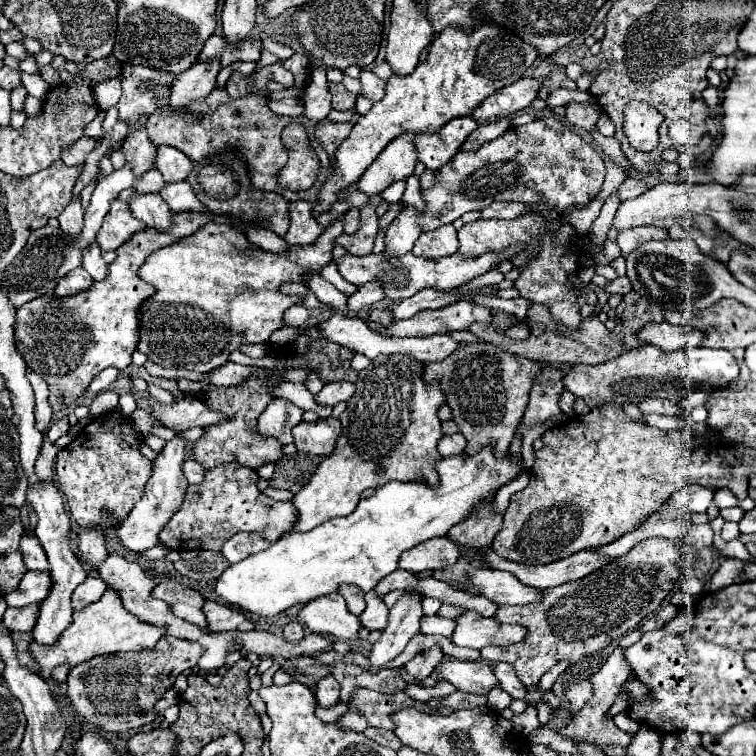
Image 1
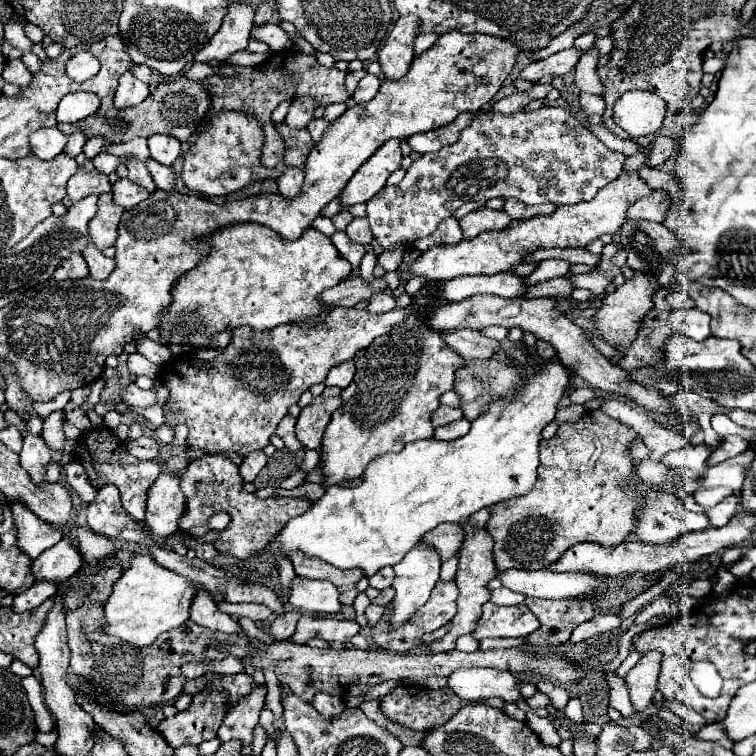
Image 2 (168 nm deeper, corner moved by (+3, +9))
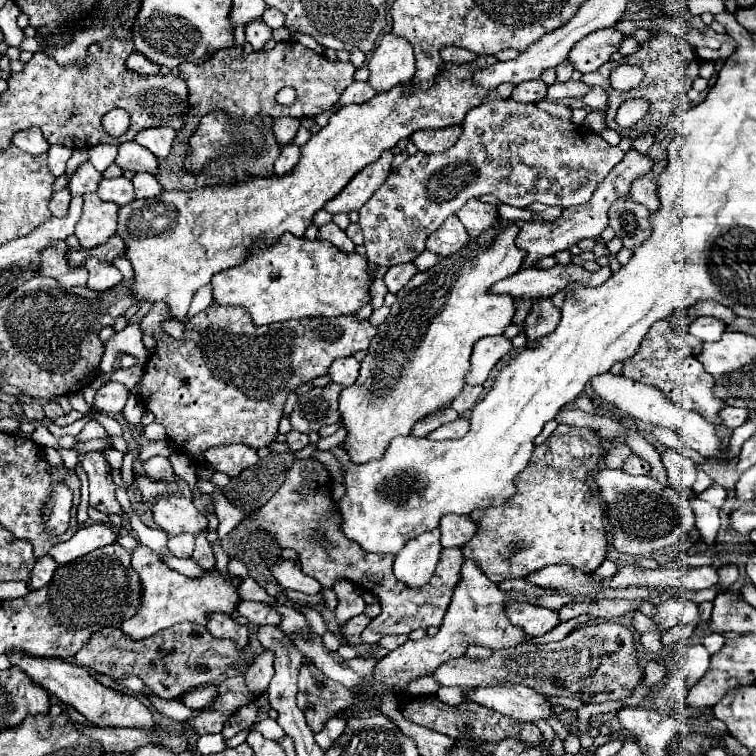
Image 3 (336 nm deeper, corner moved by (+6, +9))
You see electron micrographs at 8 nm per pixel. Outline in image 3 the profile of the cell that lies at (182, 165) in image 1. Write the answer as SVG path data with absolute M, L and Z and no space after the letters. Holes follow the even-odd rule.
M149 127L135 137L135 141L145 149L149 149L157 159L163 159L169 155L173 139L175 139L175 129L169 129L169 127Z

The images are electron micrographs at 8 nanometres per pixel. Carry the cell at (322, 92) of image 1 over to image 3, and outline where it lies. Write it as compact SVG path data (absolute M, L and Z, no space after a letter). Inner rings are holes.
M279 117L279 119L275 119L273 127L271 127L273 133L275 133L275 141L279 145L291 143L295 133L297 133L297 129L299 129L299 125L301 125L301 121L295 119L295 117Z

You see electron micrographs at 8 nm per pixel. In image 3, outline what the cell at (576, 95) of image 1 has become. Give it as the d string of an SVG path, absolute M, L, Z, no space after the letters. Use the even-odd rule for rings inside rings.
M535 79L535 81L523 81L515 85L511 97L513 101L519 101L519 103L537 103L545 99L545 95L547 95L547 85L541 79Z

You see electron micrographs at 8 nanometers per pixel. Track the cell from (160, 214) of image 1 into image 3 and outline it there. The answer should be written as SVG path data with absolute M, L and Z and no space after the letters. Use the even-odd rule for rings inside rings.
M117 177L117 179L101 179L99 189L97 189L99 199L111 201L121 205L129 205L135 199L133 183L127 177Z

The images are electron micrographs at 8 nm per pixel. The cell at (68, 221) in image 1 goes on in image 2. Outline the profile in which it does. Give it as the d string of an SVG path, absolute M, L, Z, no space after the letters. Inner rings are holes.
M86 161L84 165L78 167L78 173L68 181L66 185L66 197L62 199L62 203L66 207L72 207L74 203L78 203L80 199L84 199L86 195L111 192L112 185L108 181L108 175L102 175L94 169L92 161Z

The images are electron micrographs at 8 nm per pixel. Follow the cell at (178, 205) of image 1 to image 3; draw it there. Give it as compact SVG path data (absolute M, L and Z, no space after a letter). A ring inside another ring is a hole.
M135 141L119 145L119 155L117 155L115 163L125 171L137 171L137 173L139 171L145 171L145 173L157 171L155 155Z

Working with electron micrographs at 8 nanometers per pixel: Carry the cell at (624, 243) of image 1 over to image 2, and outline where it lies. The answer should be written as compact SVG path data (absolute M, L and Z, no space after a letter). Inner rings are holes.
M654 191L650 197L646 197L642 201L636 201L628 209L626 219L630 219L630 221L642 221L644 219L644 221L662 223L664 217L666 217L668 207L670 207L670 201L666 201L666 195Z

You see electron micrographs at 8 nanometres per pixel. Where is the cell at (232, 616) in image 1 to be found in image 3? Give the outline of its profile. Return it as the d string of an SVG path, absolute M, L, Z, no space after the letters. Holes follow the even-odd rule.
M243 601L237 607L237 613L241 617L245 617L249 623L261 627L261 625L279 625L281 623L281 615L263 603L255 603L255 601Z

